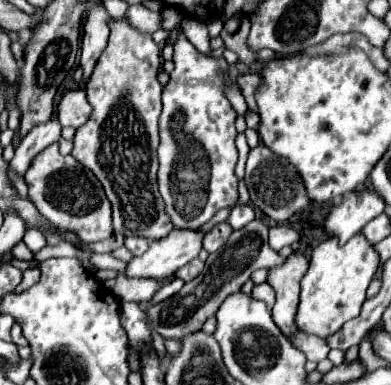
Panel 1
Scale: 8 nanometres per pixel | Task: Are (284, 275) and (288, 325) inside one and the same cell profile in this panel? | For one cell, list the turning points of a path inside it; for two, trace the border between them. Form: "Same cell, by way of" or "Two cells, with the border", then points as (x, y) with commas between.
Same cell, by way of (288, 300)

